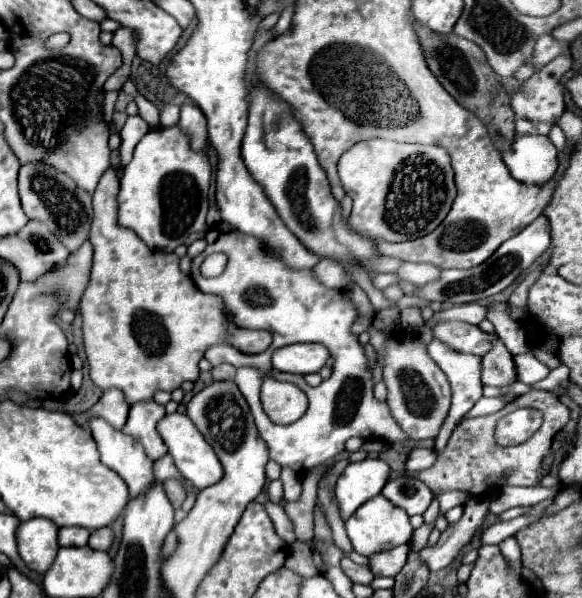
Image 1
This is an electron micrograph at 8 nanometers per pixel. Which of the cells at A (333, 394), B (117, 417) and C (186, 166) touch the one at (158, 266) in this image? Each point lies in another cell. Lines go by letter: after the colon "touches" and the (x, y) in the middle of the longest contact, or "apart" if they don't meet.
A: touches (233, 323)
B: touches (121, 391)
C: touches (130, 227)

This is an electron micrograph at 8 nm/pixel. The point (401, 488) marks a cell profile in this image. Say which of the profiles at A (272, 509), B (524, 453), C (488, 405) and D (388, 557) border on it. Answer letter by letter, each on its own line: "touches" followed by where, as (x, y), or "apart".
A: apart
B: touches (422, 481)
C: apart
D: apart

